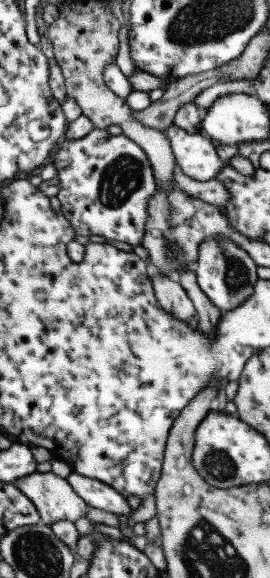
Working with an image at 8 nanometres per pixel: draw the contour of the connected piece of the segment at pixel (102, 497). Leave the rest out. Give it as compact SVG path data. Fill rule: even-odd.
M70 472L65 481L90 508L98 508L115 515L125 514L127 517L133 511L128 507L126 498L99 480Z

